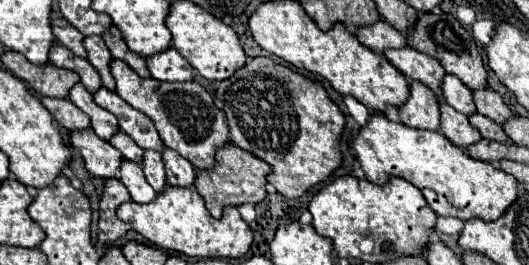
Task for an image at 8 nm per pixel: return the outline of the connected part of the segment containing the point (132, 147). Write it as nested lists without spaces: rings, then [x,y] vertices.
[[[120,131],[120,133],[116,133],[112,139],[110,139],[110,143],[124,155],[124,159],[128,159],[128,161],[134,161],[134,163],[142,163],[142,157],[144,157],[144,151],[124,133],[124,131]]]

